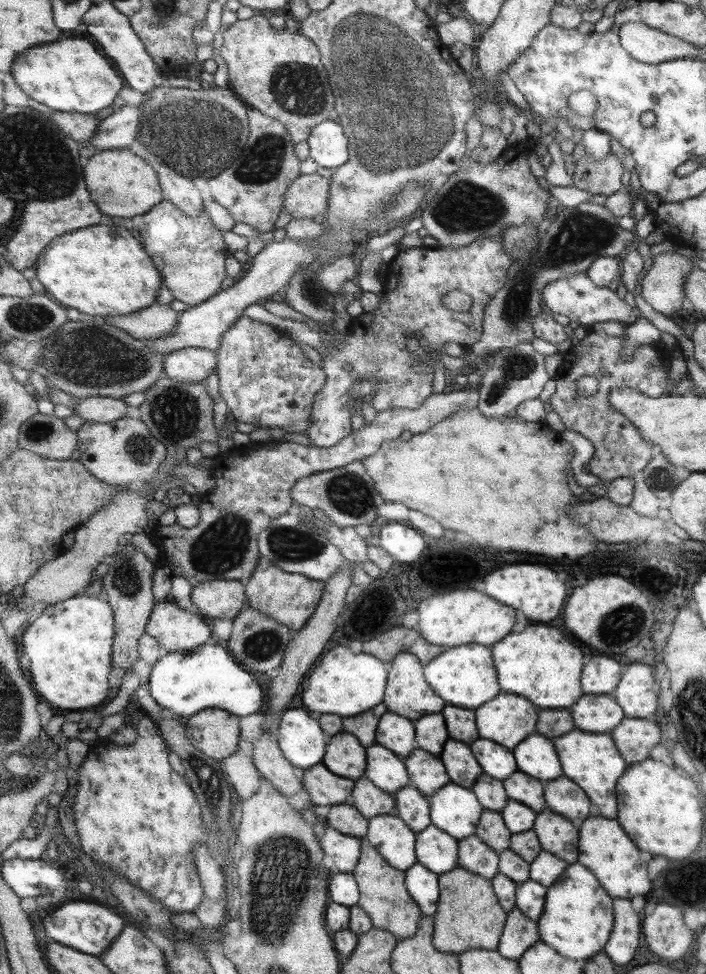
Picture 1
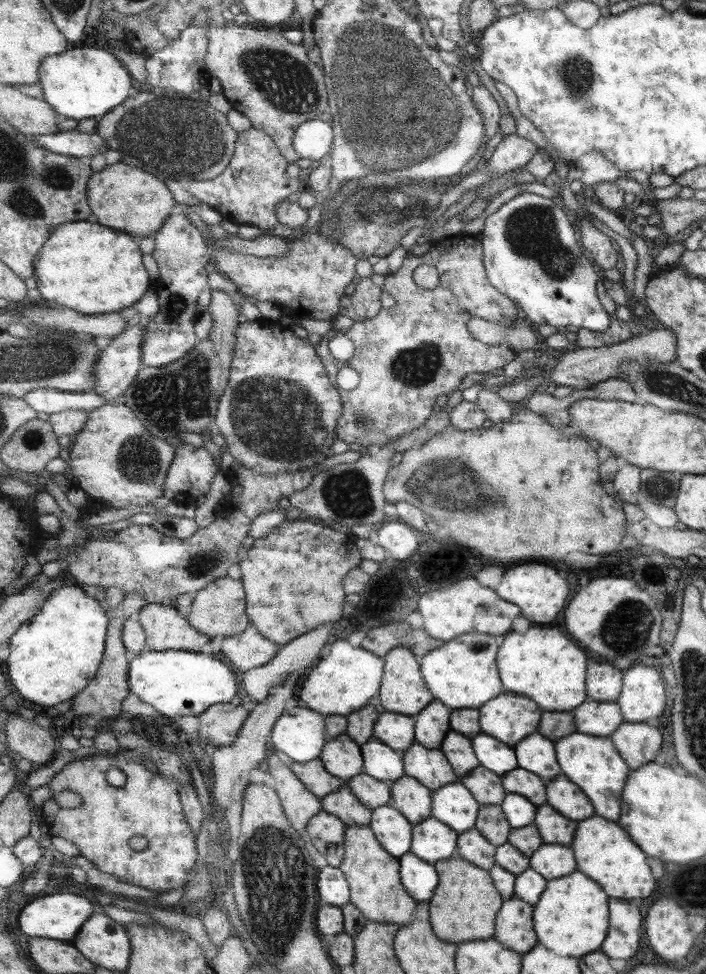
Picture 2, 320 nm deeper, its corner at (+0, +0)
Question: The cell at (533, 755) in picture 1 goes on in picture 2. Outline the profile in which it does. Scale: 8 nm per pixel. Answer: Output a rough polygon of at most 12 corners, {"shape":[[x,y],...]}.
{"shape":[[530,734],[519,746],[519,768],[539,778],[559,774],[553,744]]}

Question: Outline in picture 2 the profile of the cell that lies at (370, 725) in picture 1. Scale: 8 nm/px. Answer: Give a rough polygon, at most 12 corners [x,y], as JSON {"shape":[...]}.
{"shape":[[380,696],[348,715],[348,734],[363,746],[386,712]]}

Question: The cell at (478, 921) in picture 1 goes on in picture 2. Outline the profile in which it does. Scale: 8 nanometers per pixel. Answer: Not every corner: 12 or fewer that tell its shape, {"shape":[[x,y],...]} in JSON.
{"shape":[[455,855],[434,865],[435,934],[493,938],[502,904],[489,871]]}

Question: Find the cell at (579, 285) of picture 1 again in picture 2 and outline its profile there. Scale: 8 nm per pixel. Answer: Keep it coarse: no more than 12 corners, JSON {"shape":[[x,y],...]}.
{"shape":[[507,200],[478,239],[534,327],[603,332],[597,274],[553,200]]}

